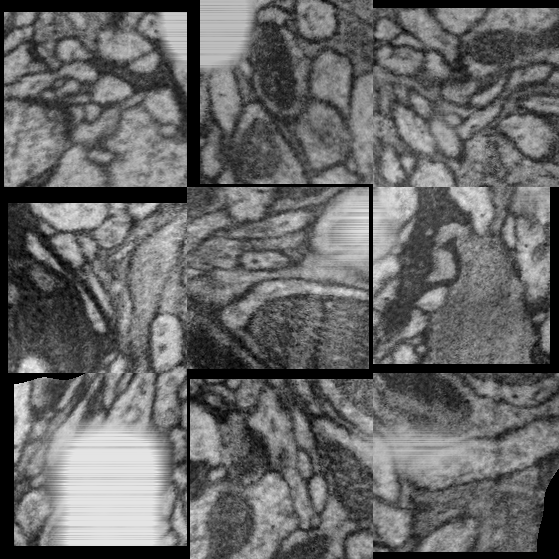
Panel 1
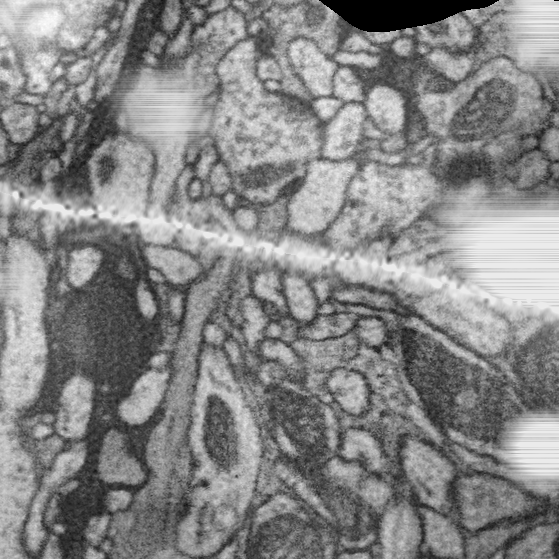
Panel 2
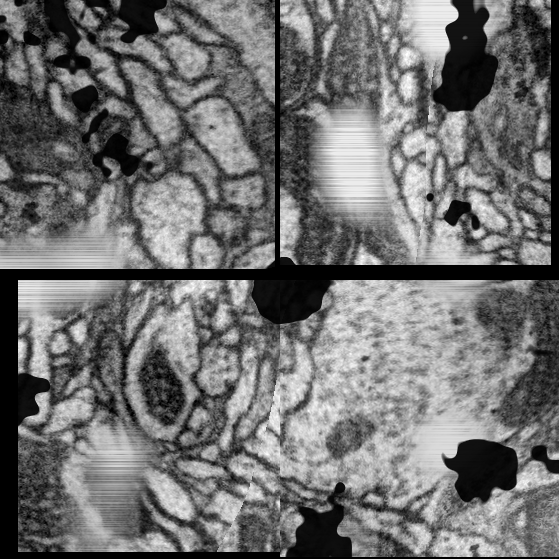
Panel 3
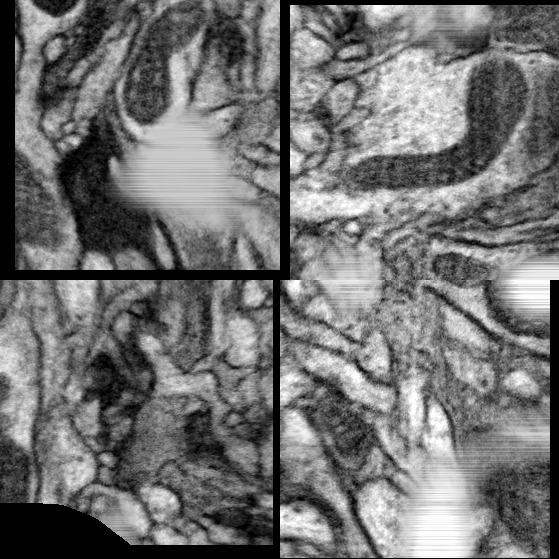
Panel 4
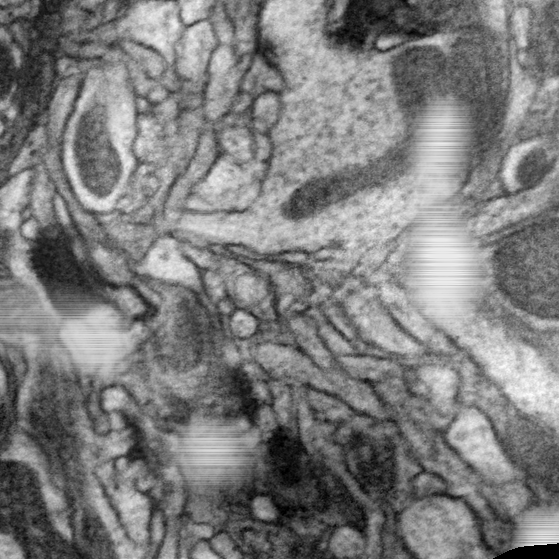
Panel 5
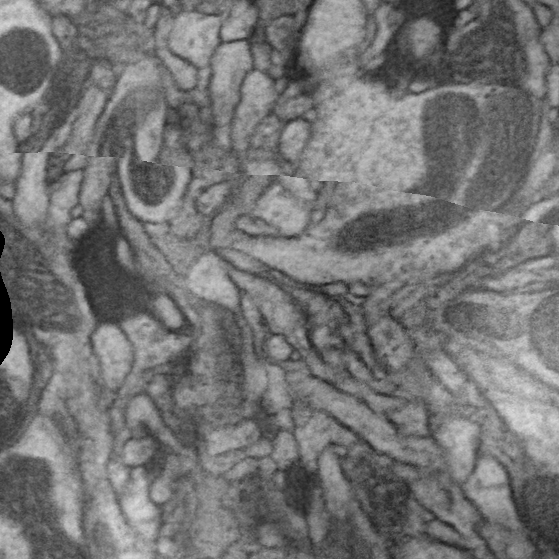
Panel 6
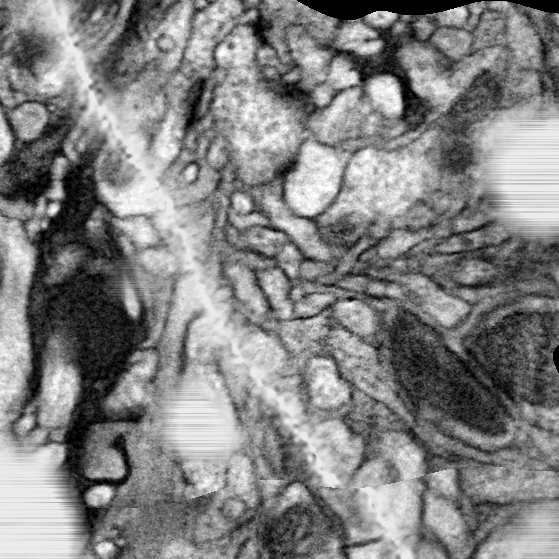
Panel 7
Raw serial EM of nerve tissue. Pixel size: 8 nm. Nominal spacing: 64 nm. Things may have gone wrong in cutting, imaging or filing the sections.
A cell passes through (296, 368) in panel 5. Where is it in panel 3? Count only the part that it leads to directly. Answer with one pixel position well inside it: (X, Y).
(13, 15)

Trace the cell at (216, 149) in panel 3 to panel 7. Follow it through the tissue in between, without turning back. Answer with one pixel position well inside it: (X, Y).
(408, 460)

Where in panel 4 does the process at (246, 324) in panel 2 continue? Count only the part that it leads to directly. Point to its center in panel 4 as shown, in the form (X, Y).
(252, 295)

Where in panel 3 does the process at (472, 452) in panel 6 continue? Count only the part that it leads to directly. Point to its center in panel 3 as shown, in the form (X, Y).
(190, 59)

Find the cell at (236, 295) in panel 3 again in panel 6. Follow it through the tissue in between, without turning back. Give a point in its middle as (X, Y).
(195, 36)

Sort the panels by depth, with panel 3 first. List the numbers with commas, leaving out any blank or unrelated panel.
3, 5, 6, 4, 1, 7, 2

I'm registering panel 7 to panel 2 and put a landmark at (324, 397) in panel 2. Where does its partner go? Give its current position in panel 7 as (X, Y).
(292, 379)

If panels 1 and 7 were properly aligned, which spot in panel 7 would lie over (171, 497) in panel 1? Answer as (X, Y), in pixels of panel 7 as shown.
(198, 131)

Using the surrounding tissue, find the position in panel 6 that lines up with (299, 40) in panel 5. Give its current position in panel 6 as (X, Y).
(335, 72)

